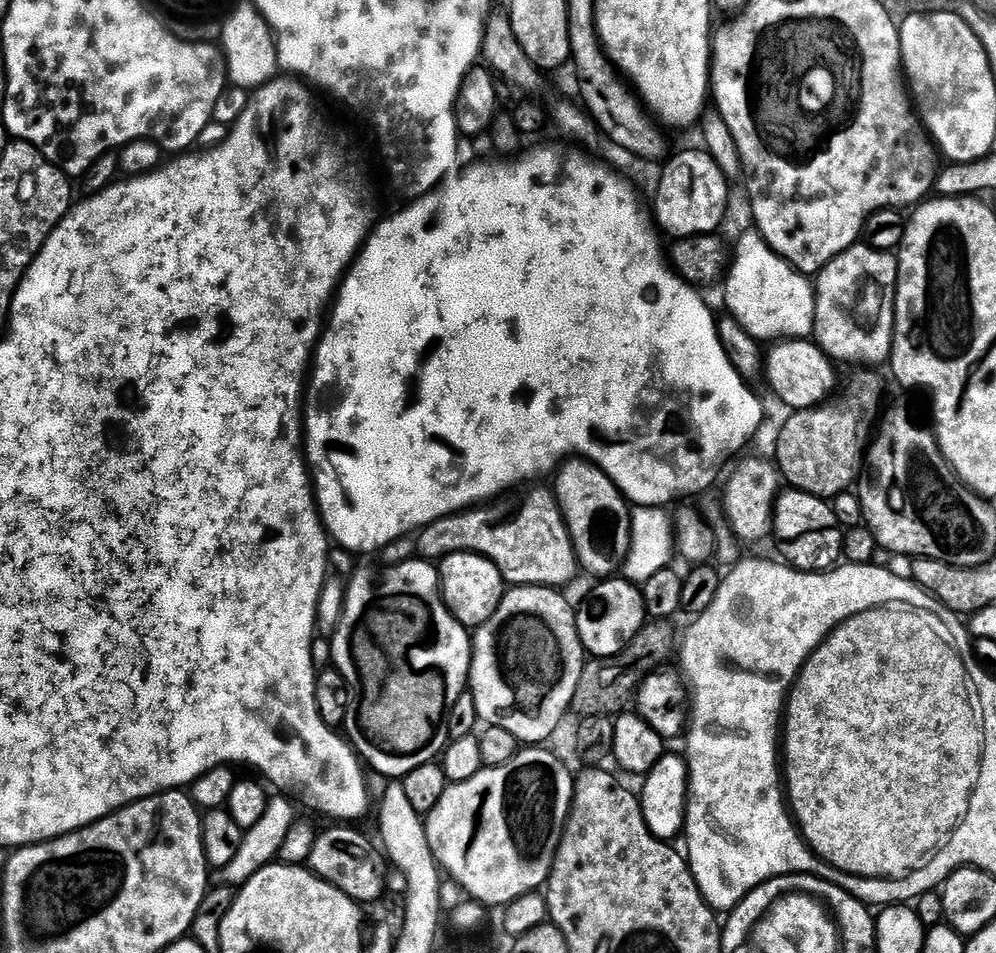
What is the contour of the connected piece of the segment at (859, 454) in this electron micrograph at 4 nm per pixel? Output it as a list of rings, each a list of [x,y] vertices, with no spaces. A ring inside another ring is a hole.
[[[856,370],[853,372],[856,373],[845,382],[844,389],[836,397],[833,395],[827,402],[818,404],[814,408],[801,408],[793,411],[789,415],[792,417],[781,426],[780,433],[776,436],[774,463],[780,469],[780,475],[785,485],[831,501],[832,496],[842,495],[852,483],[853,487],[861,479],[866,468],[866,457],[874,440],[874,429],[877,427],[882,416],[882,409],[885,407],[884,384],[880,381],[879,374],[876,373],[879,371]]]

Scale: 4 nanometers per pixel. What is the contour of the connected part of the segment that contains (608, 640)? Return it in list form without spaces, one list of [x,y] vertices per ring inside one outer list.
[[[604,578],[584,602],[574,609],[576,630],[585,653],[592,656],[615,658],[641,635],[640,627],[646,621],[644,603],[639,587],[623,578]]]

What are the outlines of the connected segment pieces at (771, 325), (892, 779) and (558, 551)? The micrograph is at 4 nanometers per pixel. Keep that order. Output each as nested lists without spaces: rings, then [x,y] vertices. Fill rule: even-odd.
[[[755,230],[742,233],[736,240],[736,257],[724,284],[724,300],[728,303],[730,316],[741,324],[753,341],[806,340],[816,331],[816,289],[813,281],[797,268],[790,267]]]
[[[871,608],[868,616],[860,616],[860,620],[852,620],[852,624],[842,622],[800,667],[782,717],[782,776],[786,781],[786,800],[804,843],[830,867],[868,872],[868,876],[896,876],[896,872],[908,872],[912,864],[924,860],[924,852],[936,848],[936,840],[956,824],[956,816],[964,813],[968,788],[972,788],[972,780],[976,780],[980,732],[976,732],[976,720],[972,720],[972,700],[968,700],[968,684],[964,684],[964,668],[960,668],[963,660],[956,660],[957,654],[959,652],[952,652],[952,648],[944,644],[944,632],[940,632],[934,614],[920,616],[920,612],[901,612],[899,608],[895,612]]]
[[[551,487],[528,488],[509,500],[504,499],[484,502],[467,510],[445,514],[442,519],[425,524],[415,537],[417,553],[429,562],[439,562],[455,552],[473,552],[494,562],[494,566],[504,575],[509,585],[563,589],[577,577],[578,565],[564,515],[559,502],[556,501],[555,491]]]

